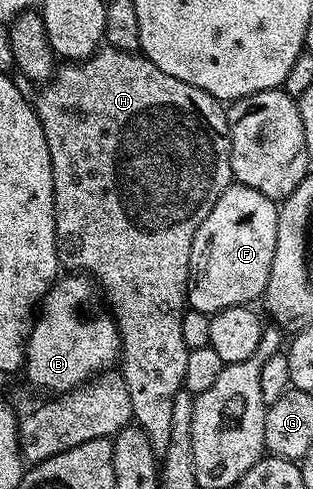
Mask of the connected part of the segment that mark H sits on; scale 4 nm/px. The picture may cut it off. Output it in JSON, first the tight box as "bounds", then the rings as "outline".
{"bounds":[36,48,234,455],"outline":[[[109,48],[99,49],[98,53],[81,62],[59,65],[55,69],[53,78],[39,90],[42,91],[38,94],[38,102],[36,98],[36,109],[40,124],[44,128],[44,136],[48,140],[52,160],[56,252],[59,267],[70,272],[85,274],[100,287],[101,297],[108,303],[114,321],[118,323],[118,335],[122,341],[120,373],[124,384],[128,384],[128,397],[132,400],[134,413],[133,421],[144,432],[144,436],[148,436],[148,444],[152,444],[155,455],[165,455],[168,444],[172,440],[172,404],[176,404],[176,396],[183,393],[184,368],[190,351],[184,344],[184,332],[180,324],[188,309],[186,291],[190,289],[192,240],[196,240],[196,232],[200,224],[208,220],[208,212],[212,212],[212,204],[220,200],[220,196],[232,184],[234,177],[230,159],[230,123],[227,111],[223,103],[208,96],[208,92],[200,88],[192,88],[192,84],[184,84],[184,80],[176,80],[176,76],[168,76],[168,72],[160,72],[160,68],[156,68],[156,64],[149,62],[141,53],[129,54],[123,50]]]}

